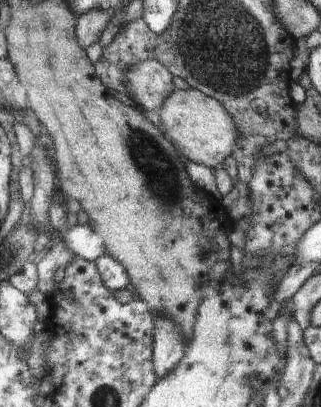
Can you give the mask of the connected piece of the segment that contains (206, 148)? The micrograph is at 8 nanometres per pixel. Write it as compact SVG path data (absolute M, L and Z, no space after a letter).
M195 88L175 89L156 116L168 140L175 142L184 158L216 170L239 144L239 130L227 107Z

